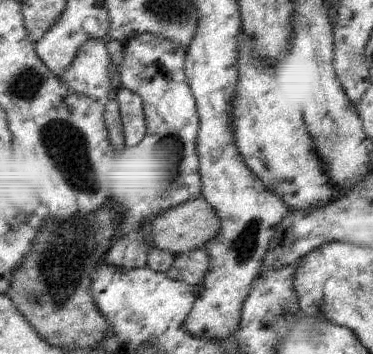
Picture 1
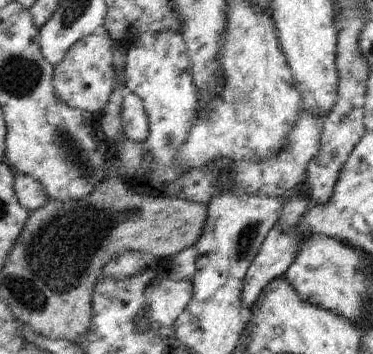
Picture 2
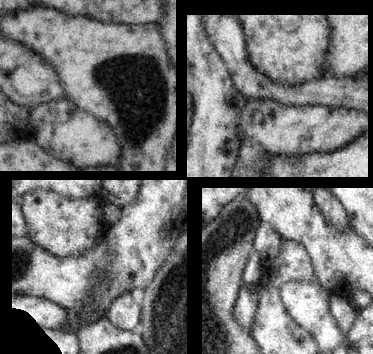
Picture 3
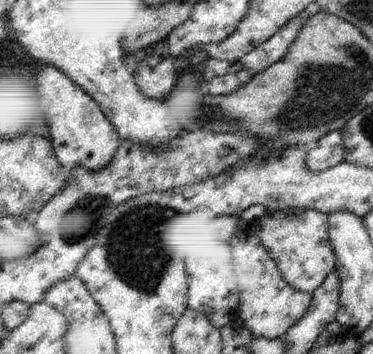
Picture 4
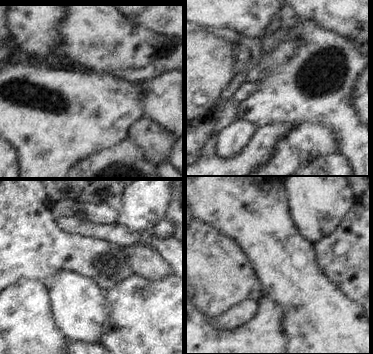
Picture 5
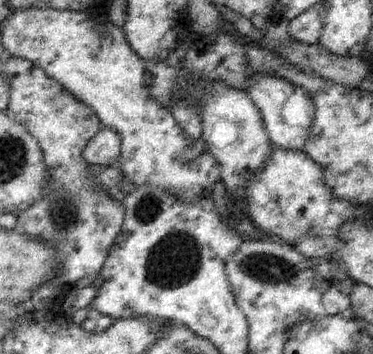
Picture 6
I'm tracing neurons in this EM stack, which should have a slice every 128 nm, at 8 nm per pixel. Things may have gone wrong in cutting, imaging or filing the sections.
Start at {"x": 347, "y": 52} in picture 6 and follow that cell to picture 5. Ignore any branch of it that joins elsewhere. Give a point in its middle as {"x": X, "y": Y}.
{"x": 145, "y": 202}

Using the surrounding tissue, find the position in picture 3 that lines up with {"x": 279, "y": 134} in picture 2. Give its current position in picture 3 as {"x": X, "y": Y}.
{"x": 195, "y": 90}

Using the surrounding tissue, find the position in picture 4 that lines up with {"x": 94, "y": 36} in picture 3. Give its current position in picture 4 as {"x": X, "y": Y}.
{"x": 113, "y": 308}

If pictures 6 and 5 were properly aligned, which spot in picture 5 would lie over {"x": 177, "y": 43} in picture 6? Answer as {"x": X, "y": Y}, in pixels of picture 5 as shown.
{"x": 336, "y": 210}

